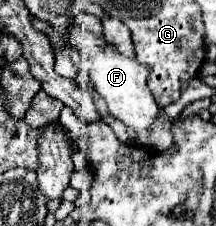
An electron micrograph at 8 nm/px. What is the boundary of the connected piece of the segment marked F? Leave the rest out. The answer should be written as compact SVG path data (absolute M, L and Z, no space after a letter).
M74 27L68 31L68 45L78 49L80 65L88 69L90 79L92 79L96 91L106 99L110 113L116 119L120 119L124 125L130 125L136 131L138 145L150 147L148 127L158 117L158 105L146 85L146 79L150 73L146 69L146 65L140 65L140 61L136 61L136 57L124 57L122 53L116 53L116 49L112 49L112 45L108 45L108 41L104 41L104 37L94 35L82 27Z

